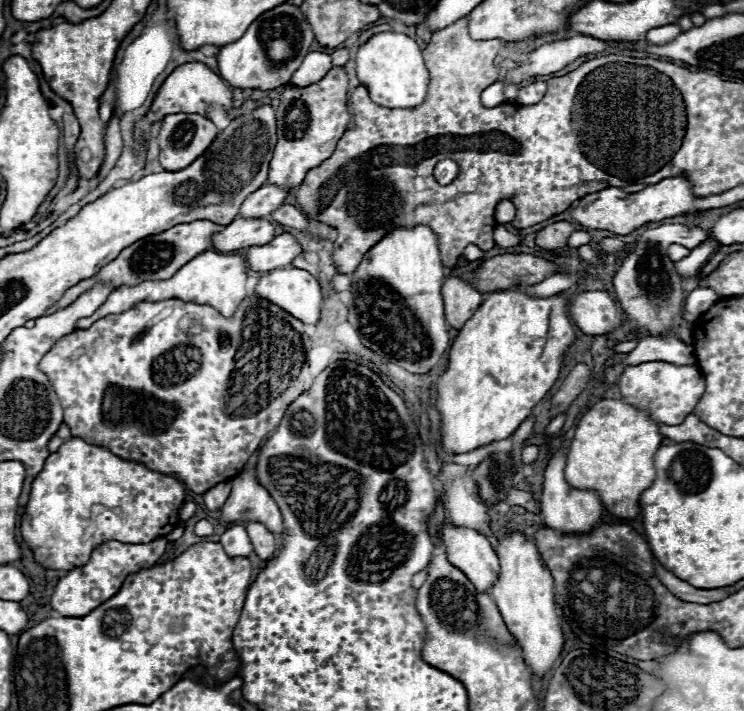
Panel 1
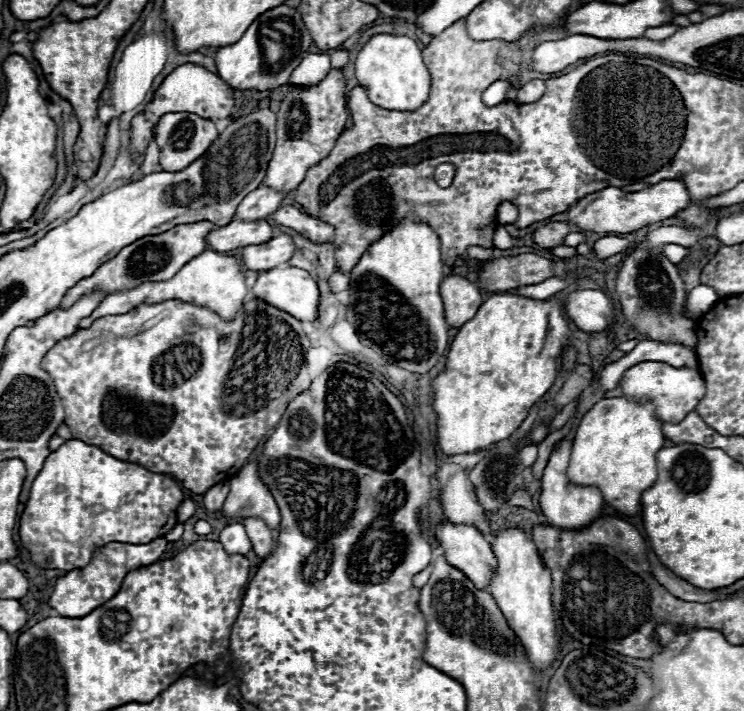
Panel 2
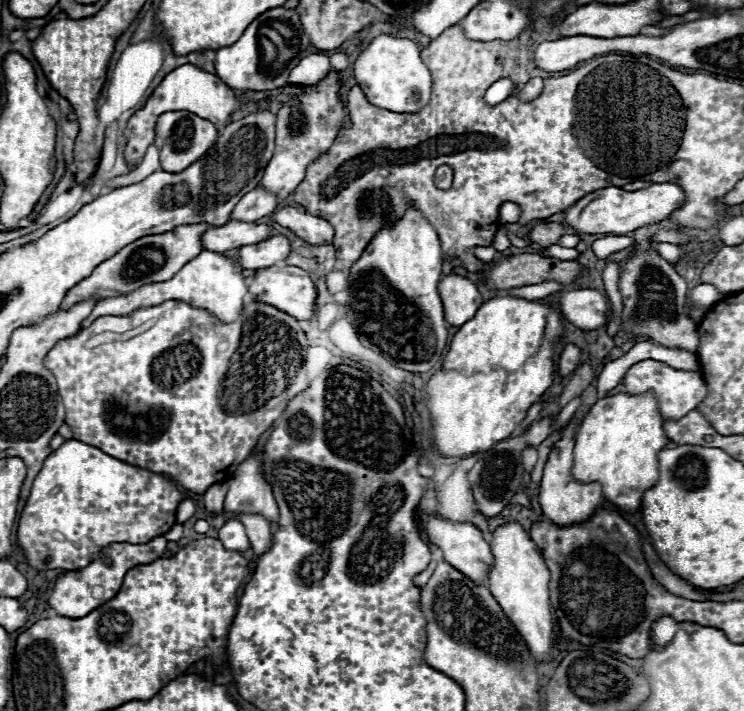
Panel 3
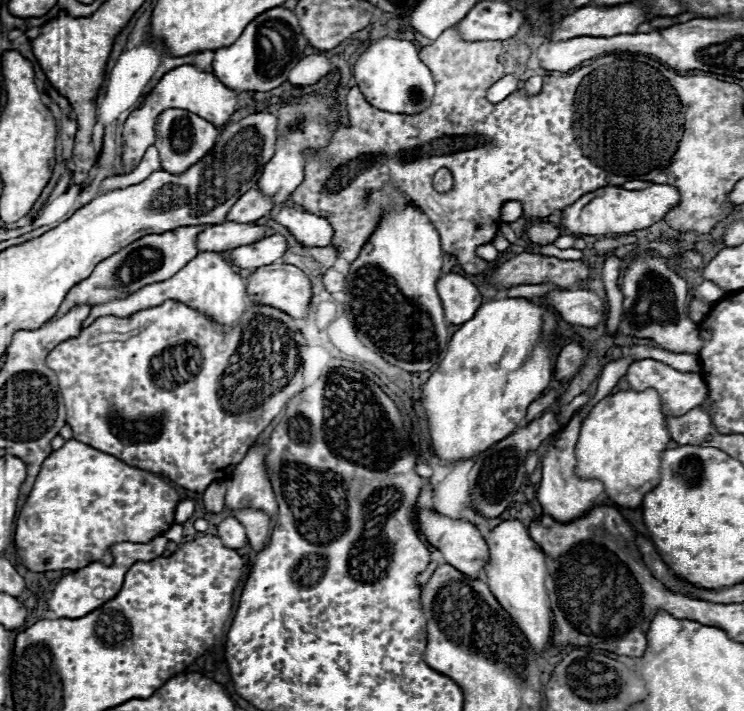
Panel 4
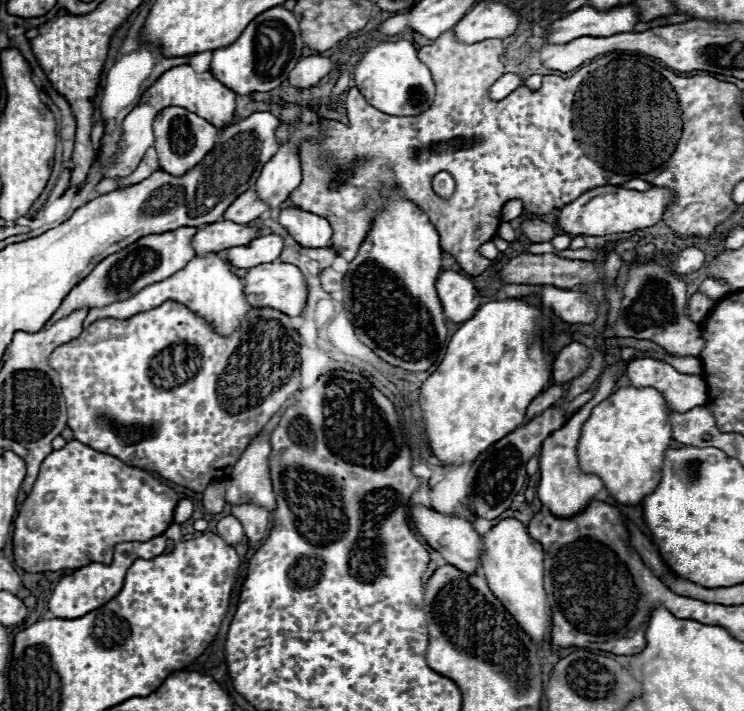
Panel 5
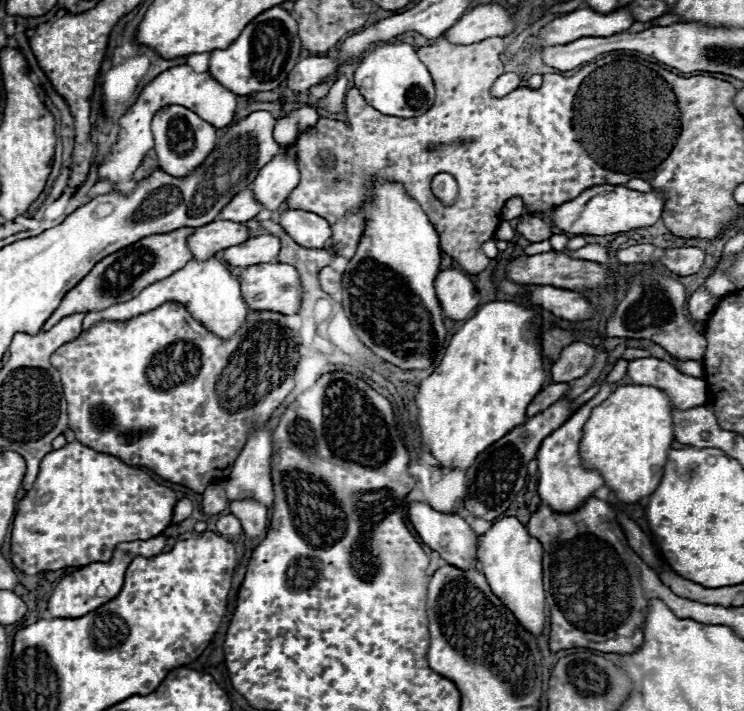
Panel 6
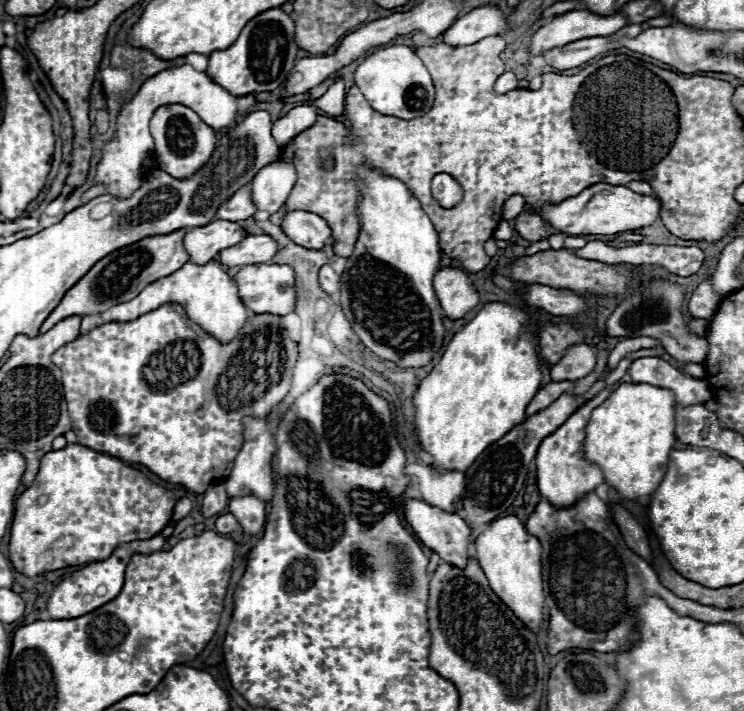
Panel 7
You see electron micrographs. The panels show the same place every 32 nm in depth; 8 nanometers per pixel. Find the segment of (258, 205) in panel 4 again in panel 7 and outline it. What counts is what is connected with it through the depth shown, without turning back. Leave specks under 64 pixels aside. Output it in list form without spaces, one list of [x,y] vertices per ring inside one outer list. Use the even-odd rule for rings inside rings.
[[[248,184],[240,190],[236,190],[224,204],[220,204],[220,208],[216,210],[216,220],[246,220],[250,216],[254,216],[256,208],[250,200],[250,190]]]

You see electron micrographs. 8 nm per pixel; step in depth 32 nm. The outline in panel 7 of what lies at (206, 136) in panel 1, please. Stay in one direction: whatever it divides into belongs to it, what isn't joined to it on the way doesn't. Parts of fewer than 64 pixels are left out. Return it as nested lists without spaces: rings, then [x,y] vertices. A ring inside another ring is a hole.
[[[182,104],[160,106],[150,120],[150,132],[156,142],[160,168],[170,176],[176,176],[178,180],[194,176],[196,170],[200,170],[208,162],[208,156],[212,156],[212,150],[216,146],[216,134],[212,132],[212,128],[204,124],[196,112]]]

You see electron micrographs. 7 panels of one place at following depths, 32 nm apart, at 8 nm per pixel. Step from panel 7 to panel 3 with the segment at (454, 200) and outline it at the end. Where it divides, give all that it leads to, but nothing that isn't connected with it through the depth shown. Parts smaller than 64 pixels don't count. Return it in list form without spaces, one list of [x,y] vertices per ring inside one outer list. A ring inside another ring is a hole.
[[[440,166],[440,168],[436,170],[434,184],[436,184],[440,190],[448,190],[448,188],[452,186],[452,168],[448,168],[448,166]]]

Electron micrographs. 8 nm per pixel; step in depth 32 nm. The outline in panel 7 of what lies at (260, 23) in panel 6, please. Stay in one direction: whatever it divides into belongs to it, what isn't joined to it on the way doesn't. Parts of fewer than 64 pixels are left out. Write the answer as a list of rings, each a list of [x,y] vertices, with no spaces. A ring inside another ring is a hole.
[[[270,8],[252,18],[230,48],[210,54],[206,74],[212,76],[212,80],[216,80],[216,84],[220,84],[224,90],[232,92],[232,96],[268,92],[286,80],[296,62],[298,50],[300,48],[294,40],[294,20],[280,8]]]

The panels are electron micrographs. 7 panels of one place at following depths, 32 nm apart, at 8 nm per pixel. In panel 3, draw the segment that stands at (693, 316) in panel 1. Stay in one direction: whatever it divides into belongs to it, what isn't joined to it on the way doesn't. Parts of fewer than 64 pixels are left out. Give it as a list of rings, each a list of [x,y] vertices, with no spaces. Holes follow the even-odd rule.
[[[712,284],[696,286],[696,288],[690,292],[690,304],[713,306],[718,300],[722,300],[722,294],[720,294]]]

